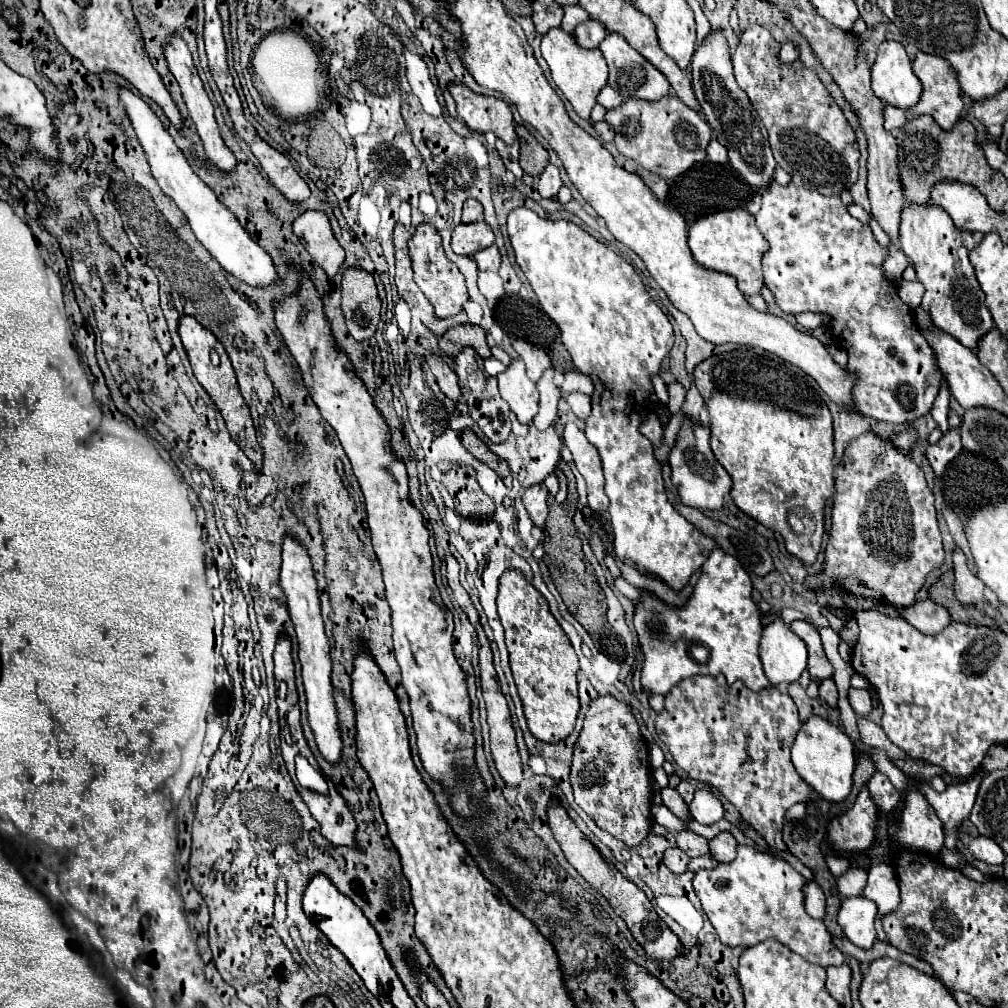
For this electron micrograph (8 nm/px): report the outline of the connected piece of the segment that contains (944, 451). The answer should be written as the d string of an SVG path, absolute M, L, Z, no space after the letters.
M950 428L938 444L928 446L926 456L934 468L934 474L942 474L946 470L946 466L962 452L962 444L960 444L960 428Z

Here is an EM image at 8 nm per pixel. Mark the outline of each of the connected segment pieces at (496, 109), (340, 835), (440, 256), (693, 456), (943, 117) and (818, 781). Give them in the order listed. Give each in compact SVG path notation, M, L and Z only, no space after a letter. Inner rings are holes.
M450 82L448 90L456 100L458 116L476 132L494 132L506 144L516 140L514 118L510 106L496 96L482 96L464 84Z
M306 788L300 790L304 790L298 794L306 802L310 814L322 826L322 836L336 846L354 846L356 822L344 798L338 792L330 792L328 796L322 796L320 792L306 792Z
M428 222L418 224L414 236L408 240L408 248L410 248L410 258L412 258L414 282L426 294L426 298L432 302L432 306L436 310L436 316L438 318L456 316L462 310L464 302L468 300L468 290L466 290L464 276L460 274L456 264L452 264L446 258L442 242L440 242L440 234L436 232L436 228L432 224L428 224Z
M690 422L684 424L682 432L678 434L676 446L670 452L670 468L672 468L672 482L676 484L678 494L686 506L698 510L720 510L724 506L724 500L732 488L732 478L712 454L710 430L706 426Z
M918 52L914 62L912 62L914 74L920 78L924 92L920 102L908 110L908 116L918 116L918 114L930 114L934 116L934 120L940 124L940 128L944 130L952 130L954 124L960 120L962 110L964 110L964 102L962 102L962 92L960 92L960 84L956 84L956 74L948 68L946 60L940 60L940 56L932 56L926 52Z
M810 716L792 746L792 762L796 772L824 798L830 802L844 802L852 792L852 774L856 764L854 744L844 730L830 724L820 716Z

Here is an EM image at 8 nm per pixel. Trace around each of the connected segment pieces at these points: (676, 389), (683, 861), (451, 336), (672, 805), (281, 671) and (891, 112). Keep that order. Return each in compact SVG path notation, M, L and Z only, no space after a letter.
M674 382L674 384L670 384L670 386L668 386L668 394L670 394L668 408L670 408L670 412L672 412L672 414L676 414L676 412L682 408L682 404L684 404L686 390L684 390L684 386L682 386L680 382Z
M668 848L664 852L664 864L666 864L666 868L676 872L676 874L686 872L688 862L690 862L690 858L684 856L684 852L680 852L680 848Z
M460 324L460 326L454 326L450 328L448 332L444 332L444 336L438 340L438 346L440 350L450 356L450 358L456 358L458 352L464 348L464 346L472 346L482 358L488 358L490 356L490 348L486 344L486 336L484 336L484 330L476 324Z
M662 788L660 790L660 796L662 796L662 804L664 806L668 806L678 818L682 818L682 820L688 820L688 816L690 816L690 812L688 812L688 806L684 804L684 800L680 798L680 794L674 790L674 788Z
M280 636L280 642L276 646L274 652L274 676L276 676L276 684L286 682L288 690L296 690L294 684L294 662L290 656L290 638L288 636Z
M892 106L884 108L884 128L886 130L896 130L896 128L902 128L904 124L906 124L906 114L900 108L892 108Z

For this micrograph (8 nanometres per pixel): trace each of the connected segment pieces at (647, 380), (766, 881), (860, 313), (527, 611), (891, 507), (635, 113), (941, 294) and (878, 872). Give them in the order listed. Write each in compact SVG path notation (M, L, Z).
M516 208L508 214L508 236L516 254L516 262L520 264L538 299L538 304L534 306L544 310L558 324L562 344L570 352L574 366L594 384L592 414L586 418L584 432L586 438L598 448L604 464L606 494L610 498L608 514L616 556L638 570L658 574L668 586L680 590L704 564L708 552L714 550L716 544L698 532L690 522L686 522L668 502L662 480L662 466L654 456L652 442L640 434L640 426L654 406L650 402L650 394L654 392L652 376L660 374L662 360L674 346L672 324L648 294L638 272L622 256L598 242L574 222L548 220L536 216L536 212L528 208Z
M738 846L736 860L718 864L714 870L696 872L692 884L702 902L702 910L712 922L724 946L754 946L762 940L778 940L792 952L800 954L812 964L840 966L844 954L832 944L832 936L822 920L806 914L802 904L804 878L782 858L758 852L752 846Z
M772 182L764 190L756 224L770 244L762 258L762 270L764 284L774 292L778 306L788 314L828 312L832 316L834 336L848 352L848 368L858 376L858 384L854 388L858 412L890 424L910 424L912 420L928 414L934 398L938 396L942 372L938 368L936 354L920 334L910 306L900 300L896 284L888 282L880 270L888 250L876 242L870 226L852 218L840 196L828 198L820 192L798 188L792 182L788 186Z
M506 570L498 586L498 616L506 630L506 646L510 652L510 668L524 704L524 714L530 732L542 742L564 740L576 722L578 714L578 656L548 610L546 598L522 576L520 570Z
M862 434L852 440L844 452L842 464L836 468L836 496L832 508L832 538L824 552L824 568L820 574L806 576L806 590L828 590L832 594L852 592L896 608L906 608L916 602L918 590L924 586L930 572L944 564L944 546L936 522L934 496L928 488L922 470L908 456L898 454L888 440L876 434Z
M666 96L656 102L624 100L618 108L606 112L606 120L616 130L614 144L618 152L665 180L674 180L676 172L686 172L696 162L706 160L706 148L712 138L710 126L676 96Z
M906 204L900 222L900 248L912 260L916 276L926 288L922 308L930 312L932 322L966 348L976 350L976 342L994 328L994 322L986 308L984 292L976 280L968 250L964 248L962 232L954 226L948 212L934 204Z
M878 864L868 870L866 888L862 892L868 900L876 902L878 914L875 919L877 939L885 941L886 934L882 927L882 918L890 912L894 912L900 904L900 888L896 886L896 874L890 864Z

